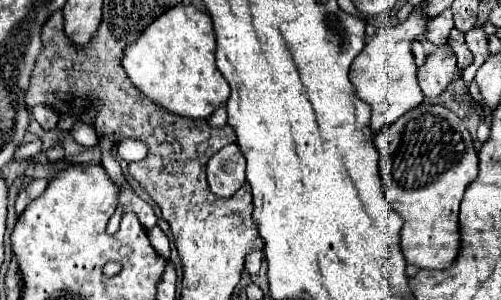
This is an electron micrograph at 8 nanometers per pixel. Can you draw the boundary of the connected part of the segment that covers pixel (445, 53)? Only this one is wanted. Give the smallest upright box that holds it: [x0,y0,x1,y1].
[418,46,462,98]

